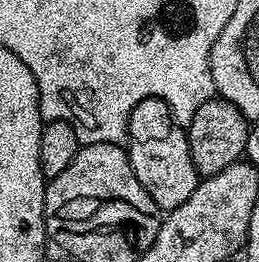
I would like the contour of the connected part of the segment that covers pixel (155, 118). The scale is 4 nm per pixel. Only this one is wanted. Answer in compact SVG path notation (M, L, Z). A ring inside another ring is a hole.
M150 96L137 102L137 106L133 106L133 110L129 114L127 138L133 170L141 182L141 186L145 186L145 190L149 190L149 194L153 194L153 202L157 202L160 209L163 210L181 206L181 202L185 202L185 198L189 198L189 194L193 194L193 190L198 186L201 173L193 158L186 127L176 120L169 102L165 102L165 98L156 96Z

